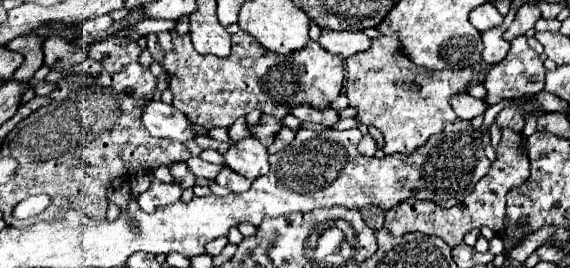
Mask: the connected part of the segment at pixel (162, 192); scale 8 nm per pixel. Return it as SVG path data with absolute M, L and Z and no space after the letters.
M154 178L152 186L138 196L138 204L144 212L154 212L158 206L180 200L180 196L182 196L182 188L178 184L164 184L158 178Z

